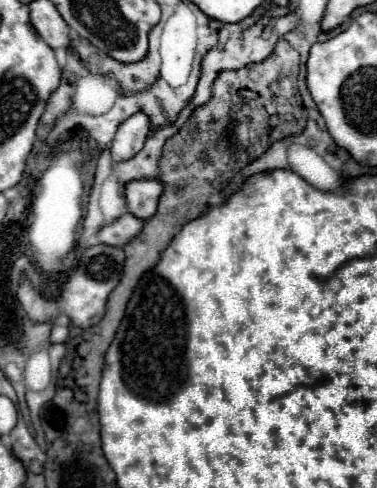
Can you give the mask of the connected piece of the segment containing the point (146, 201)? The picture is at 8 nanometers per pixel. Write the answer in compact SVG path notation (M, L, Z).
M158 180L128 182L126 190L124 190L128 212L136 218L148 220L156 212L160 192L162 192L162 184Z

